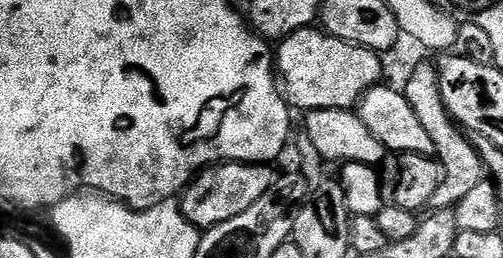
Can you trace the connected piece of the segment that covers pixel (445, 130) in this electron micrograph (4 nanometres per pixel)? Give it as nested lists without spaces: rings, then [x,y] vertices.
[[[435,65],[414,67],[408,83],[402,86],[402,93],[410,108],[418,112],[418,120],[422,120],[430,140],[434,140],[435,157],[444,170],[444,182],[438,184],[438,190],[434,192],[431,209],[453,209],[458,200],[462,200],[462,196],[467,196],[477,184],[485,182],[486,169],[483,161],[473,148],[469,135],[457,125],[447,110],[439,88],[439,76]]]

